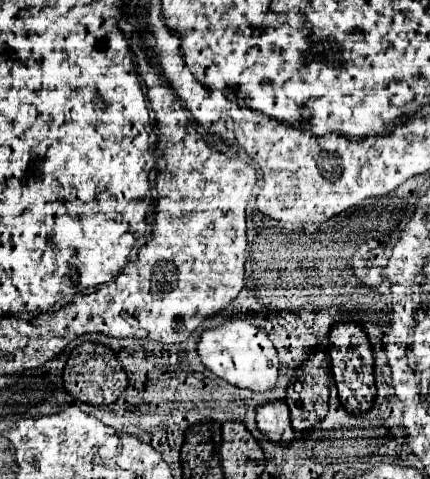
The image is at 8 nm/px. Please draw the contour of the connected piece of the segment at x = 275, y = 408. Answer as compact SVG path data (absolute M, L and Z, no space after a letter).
M284 399L268 401L256 407L256 423L262 433L266 433L274 441L292 441L294 429L290 421L290 409Z

